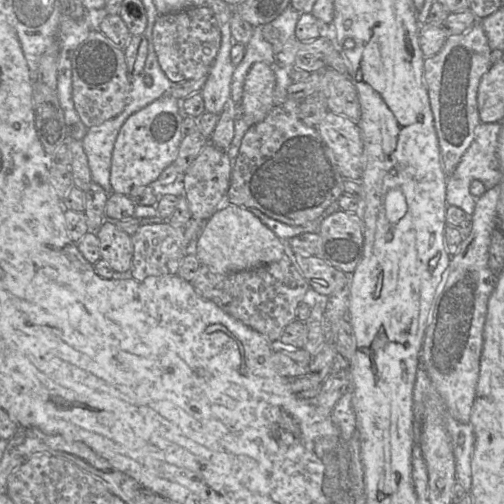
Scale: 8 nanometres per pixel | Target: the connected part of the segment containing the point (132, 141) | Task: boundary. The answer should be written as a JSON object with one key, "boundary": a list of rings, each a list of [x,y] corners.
{"boundary":[[[170,95],[160,97],[128,117],[117,135],[112,152],[110,185],[113,193],[128,196],[146,186],[155,186],[162,171],[177,158],[183,139],[184,117],[179,100]]]}

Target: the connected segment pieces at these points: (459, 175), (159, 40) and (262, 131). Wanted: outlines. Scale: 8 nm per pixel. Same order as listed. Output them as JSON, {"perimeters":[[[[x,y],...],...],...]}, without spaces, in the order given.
{"perimeters":[[[[494,122],[480,123],[476,128],[470,147],[463,154],[452,174],[447,177],[446,203],[448,206],[457,206],[471,216],[475,210],[476,199],[470,193],[470,183],[475,179],[480,180],[485,186],[485,192],[500,184],[502,170],[497,156],[497,146],[501,127],[500,122]]],[[[203,5],[159,14],[154,24],[152,38],[162,71],[176,84],[208,74],[220,48],[221,30],[213,10]]],[[[286,99],[274,106],[266,117],[245,133],[238,155],[232,163],[226,203],[252,207],[271,219],[289,226],[302,226],[317,219],[325,209],[344,194],[344,178],[333,152],[327,147],[316,127],[305,125],[298,117],[301,100]]]]}

